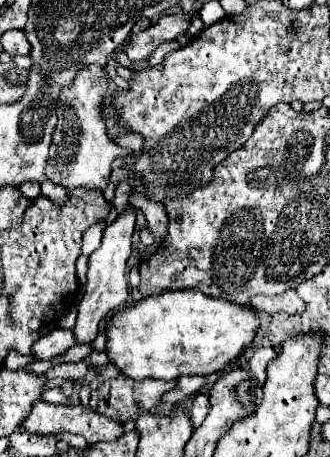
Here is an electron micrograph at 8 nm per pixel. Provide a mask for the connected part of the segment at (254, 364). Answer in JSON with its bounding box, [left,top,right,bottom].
[250,348,276,386]

